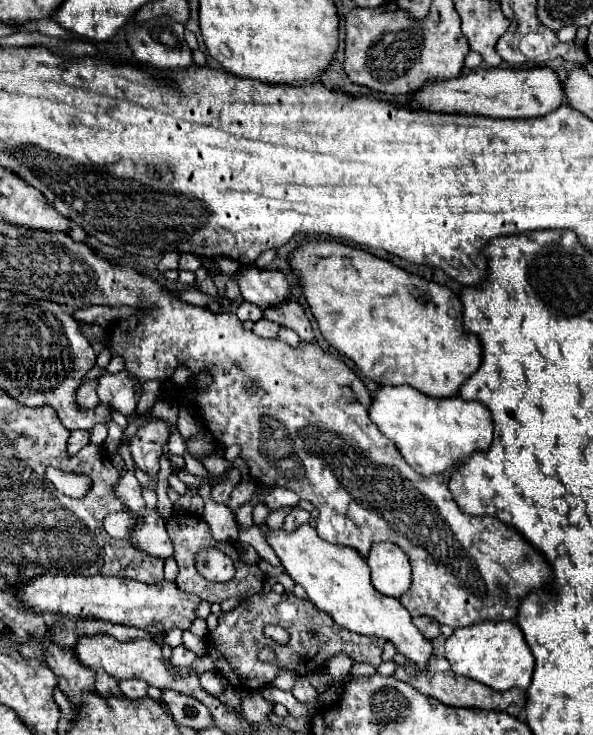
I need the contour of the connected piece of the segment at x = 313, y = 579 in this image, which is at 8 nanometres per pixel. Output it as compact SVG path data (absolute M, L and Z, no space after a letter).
M302 524L290 534L284 528L266 528L264 538L282 560L282 566L286 568L288 576L296 584L300 584L306 590L308 598L320 610L328 612L338 626L358 634L370 634L390 640L400 654L408 656L412 662L420 666L420 670L424 670L428 658L434 654L432 642L428 642L418 632L418 628L412 624L410 612L398 598L382 596L380 592L376 592L376 588L370 582L368 564L358 552L354 552L354 548L324 542L310 524Z

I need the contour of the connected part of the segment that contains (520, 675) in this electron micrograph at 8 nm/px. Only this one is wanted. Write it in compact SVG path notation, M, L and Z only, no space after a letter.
M514 620L484 622L454 630L454 634L446 640L446 660L456 674L468 676L502 692L510 688L528 690L534 674L534 656Z

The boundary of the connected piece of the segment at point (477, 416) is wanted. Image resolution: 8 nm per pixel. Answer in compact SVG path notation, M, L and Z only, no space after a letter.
M382 386L372 400L370 418L378 430L398 446L404 460L422 476L452 470L474 452L486 452L492 444L492 418L488 408L460 396L428 398L412 386Z

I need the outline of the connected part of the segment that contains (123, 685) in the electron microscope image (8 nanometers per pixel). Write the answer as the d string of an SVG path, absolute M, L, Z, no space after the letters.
M120 680L120 690L126 698L144 698L148 694L148 684L144 680Z

